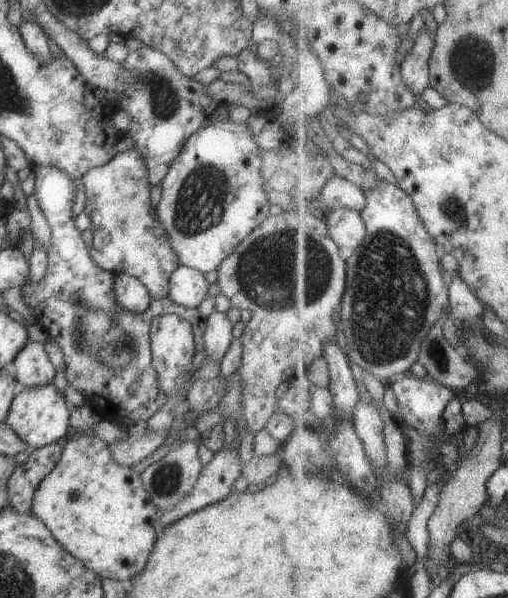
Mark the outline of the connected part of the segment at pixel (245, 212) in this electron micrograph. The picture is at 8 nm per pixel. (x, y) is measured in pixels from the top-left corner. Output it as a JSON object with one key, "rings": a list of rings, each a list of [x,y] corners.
{"rings":[[[212,120],[194,131],[180,147],[180,154],[172,159],[168,171],[160,183],[162,195],[155,207],[156,219],[168,236],[172,253],[176,255],[180,266],[196,269],[202,274],[220,265],[254,227],[258,227],[276,207],[270,204],[260,177],[260,153],[246,121],[241,123]]]}

